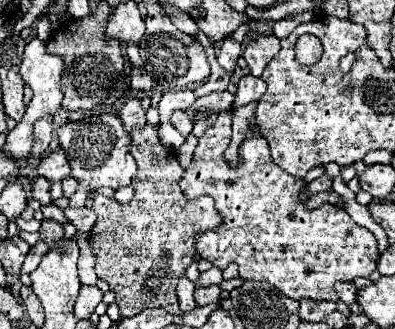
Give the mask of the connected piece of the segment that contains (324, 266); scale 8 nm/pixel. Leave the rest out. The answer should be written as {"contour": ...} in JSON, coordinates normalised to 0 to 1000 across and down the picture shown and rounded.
{"contour":[[[557,340],[547,371],[506,413],[506,432],[491,456],[486,498],[466,523],[466,541],[456,547],[456,571],[476,602],[501,602],[511,590],[532,590],[542,602],[547,638],[562,657],[562,681],[542,699],[522,699],[501,711],[496,723],[496,760],[506,784],[532,790],[552,815],[572,815],[582,796],[597,790],[608,809],[608,839],[618,851],[673,851],[704,881],[714,881],[729,906],[759,912],[759,906],[790,906],[790,912],[856,912],[856,894],[846,881],[851,857],[891,857],[906,839],[932,845],[952,821],[957,790],[957,742],[947,711],[906,687],[886,650],[871,632],[851,632],[841,620],[820,620],[805,638],[775,638],[770,614],[754,614],[754,584],[770,571],[770,547],[754,547],[719,523],[709,505],[689,492],[689,474],[678,462],[678,432],[643,407],[638,419],[618,426],[608,444],[608,505],[577,511],[577,498],[562,486],[562,468],[582,432],[587,413],[587,340]]]}

